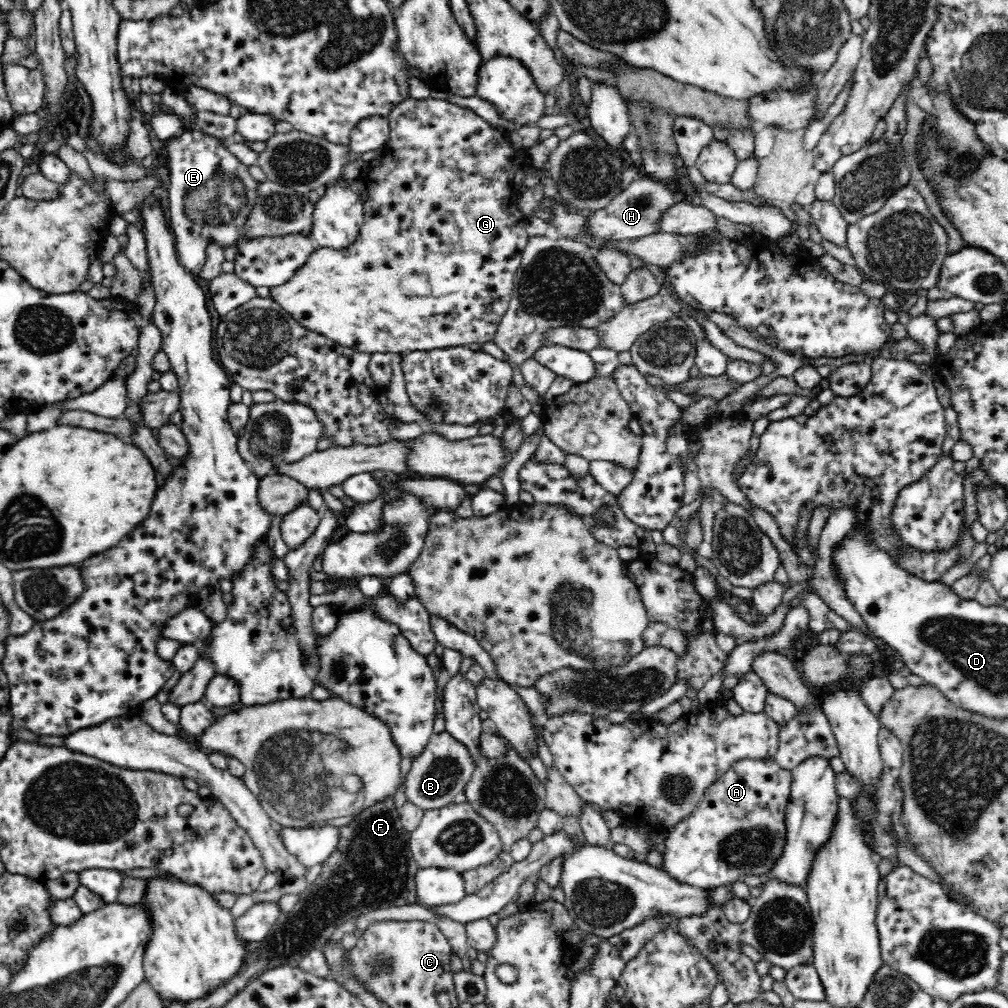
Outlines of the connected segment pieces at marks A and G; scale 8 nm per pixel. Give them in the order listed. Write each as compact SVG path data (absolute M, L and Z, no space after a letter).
M746 757L734 762L704 791L699 803L687 817L669 828L661 850L660 869L675 880L694 888L711 889L726 883L734 884L738 876L761 876L782 852L785 808L789 801L791 770L782 768L772 757Z
M408 97L398 101L386 118L389 120L388 154L390 154L392 166L388 166L388 170L378 170L382 166L374 166L374 170L370 174L362 172L349 181L350 190L355 192L359 196L359 201L364 204L362 205L363 225L356 242L344 250L314 248L312 254L306 258L306 262L283 285L269 288L269 297L306 330L321 334L340 346L358 349L360 352L368 354L375 352L404 354L413 350L465 346L469 342L480 344L486 340L493 340L499 320L509 305L513 280L517 274L517 268L522 262L523 248L531 237L526 233L528 217L516 204L518 192L520 192L520 188L524 188L524 178L526 178L526 174L534 176L538 180L545 198L550 198L551 202L563 204L564 199L558 198L560 185L550 178L547 162L544 167L538 168L532 165L528 166L526 170L524 170L524 166L516 166L516 148L510 144L509 132L495 128L468 107L460 107L444 99L428 97L417 100Z

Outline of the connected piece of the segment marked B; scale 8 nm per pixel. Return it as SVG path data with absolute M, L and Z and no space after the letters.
M448 731L435 733L424 752L411 764L407 775L407 800L424 811L442 808L450 804L454 796L458 796L468 784L475 769L474 756L466 744L453 738Z

